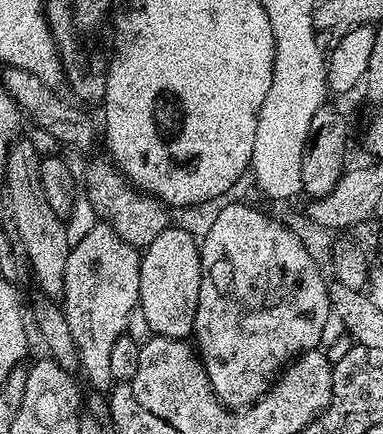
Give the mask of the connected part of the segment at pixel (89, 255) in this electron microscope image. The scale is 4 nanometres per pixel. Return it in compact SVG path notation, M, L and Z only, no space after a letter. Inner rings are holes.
M99 221L80 242L71 246L68 253L68 265L64 269L64 310L68 329L72 329L72 337L76 341L78 350L82 353L81 370L86 371L88 378L109 384L112 380L112 368L108 360L112 354L112 345L120 336L126 334L128 317L132 309L138 306L140 293L140 265L142 257L139 248L128 245L124 237L120 237L112 228Z

